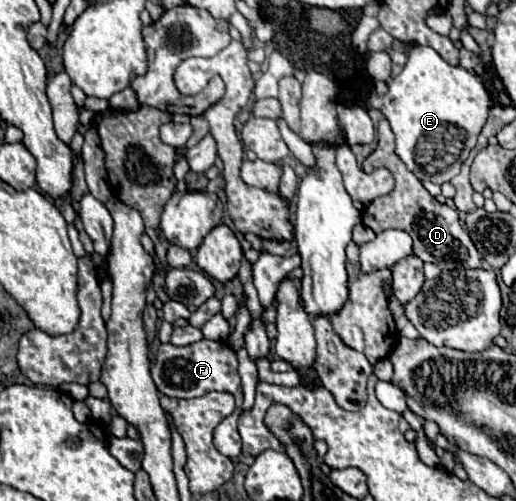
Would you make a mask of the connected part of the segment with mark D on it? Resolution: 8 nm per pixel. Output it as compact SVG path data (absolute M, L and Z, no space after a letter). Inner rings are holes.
M385 119L379 121L377 137L379 137L379 147L365 159L363 169L365 169L365 173L371 173L373 169L379 169L379 167L389 169L393 173L395 181L399 183L399 195L385 195L370 203L361 213L363 225L371 227L375 233L381 233L389 227L405 229L413 237L415 255L419 259L423 259L425 263L431 261L431 263L439 265L441 269L453 271L453 269L459 269L459 267L463 267L463 269L481 267L481 255L479 255L477 247L473 245L469 233L463 229L457 211L443 205L443 203L439 203L435 197L431 197L429 191L423 187L423 183L397 157L397 153L395 153L395 135L393 135L393 131L391 131L391 127Z

